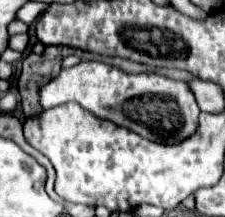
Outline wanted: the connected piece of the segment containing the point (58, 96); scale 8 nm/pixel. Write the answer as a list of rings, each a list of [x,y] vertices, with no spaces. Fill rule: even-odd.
[[[81,62],[73,68],[63,68],[57,78],[43,86],[41,106],[53,108],[65,102],[77,102],[95,116],[109,118],[159,144],[179,144],[199,128],[201,110],[185,82],[173,82],[155,74],[125,74],[101,62]]]

